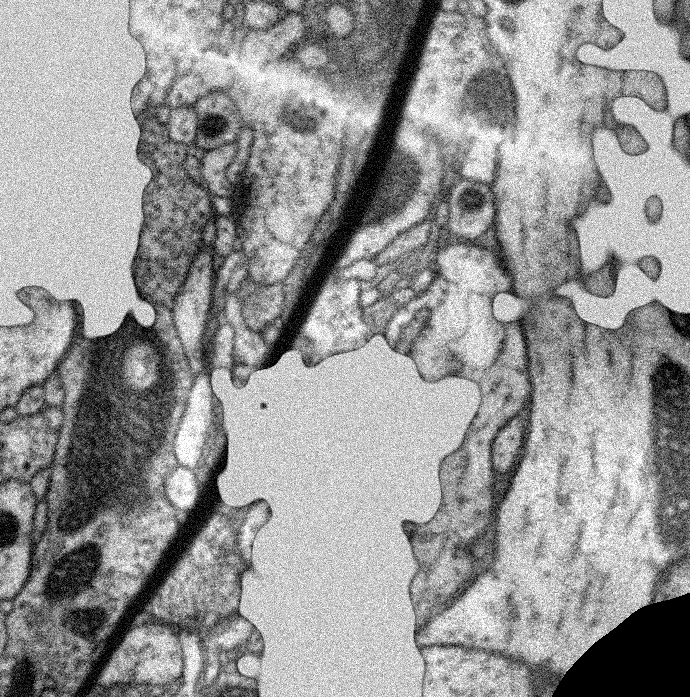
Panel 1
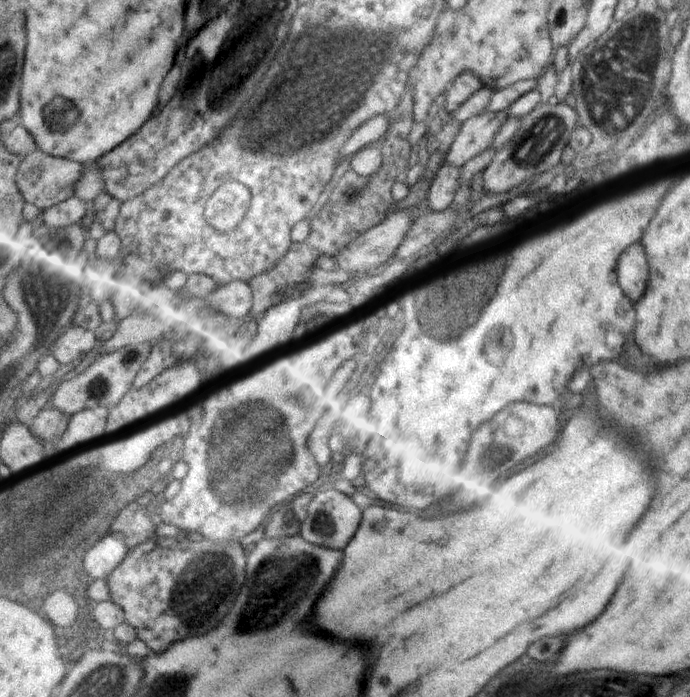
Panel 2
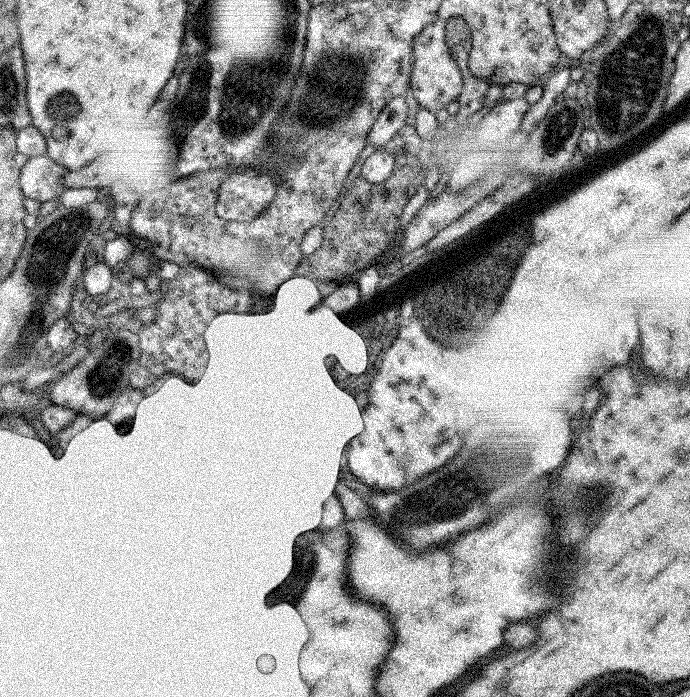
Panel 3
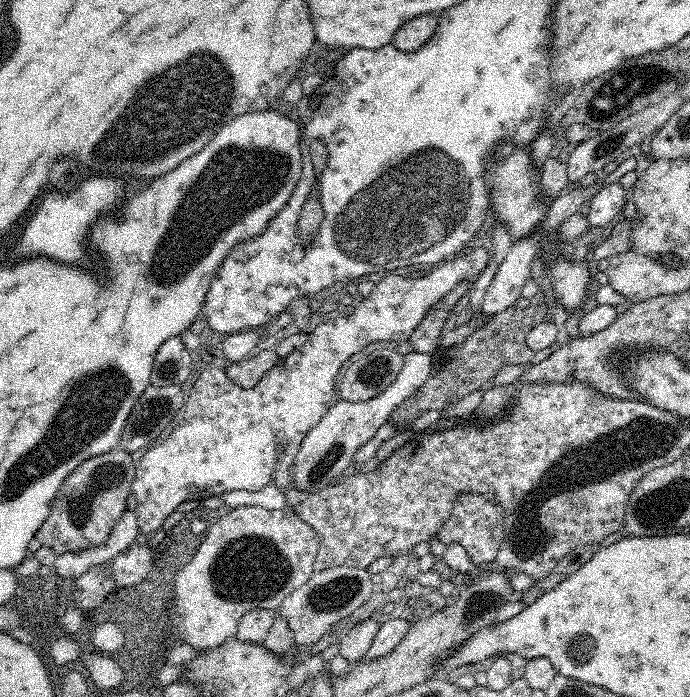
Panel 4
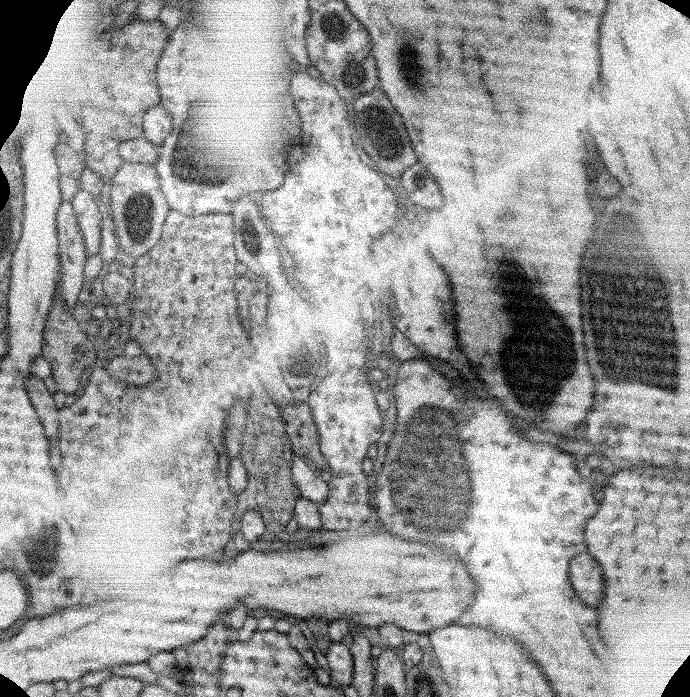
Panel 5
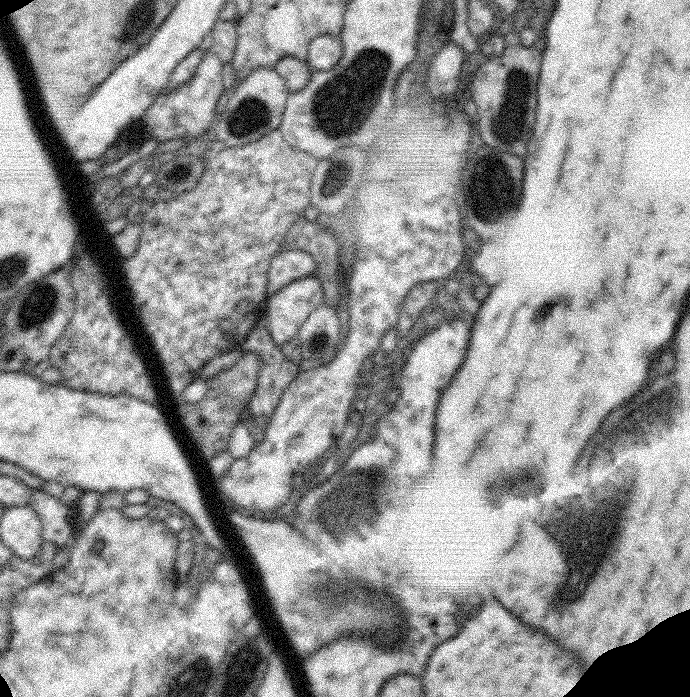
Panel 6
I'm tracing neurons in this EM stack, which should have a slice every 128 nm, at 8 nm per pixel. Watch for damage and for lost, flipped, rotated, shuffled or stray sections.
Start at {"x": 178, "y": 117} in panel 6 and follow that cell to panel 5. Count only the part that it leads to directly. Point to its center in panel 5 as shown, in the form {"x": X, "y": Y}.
{"x": 88, "y": 211}

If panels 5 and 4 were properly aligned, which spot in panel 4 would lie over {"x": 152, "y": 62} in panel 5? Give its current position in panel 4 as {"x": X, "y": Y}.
{"x": 193, "y": 659}

